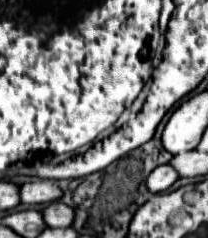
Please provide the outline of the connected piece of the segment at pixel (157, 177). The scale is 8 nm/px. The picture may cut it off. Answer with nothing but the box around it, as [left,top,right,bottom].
[148,164,178,194]

